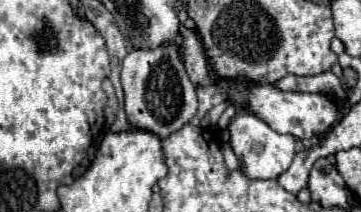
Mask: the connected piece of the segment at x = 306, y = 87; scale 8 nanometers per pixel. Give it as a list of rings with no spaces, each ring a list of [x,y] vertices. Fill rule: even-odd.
[[[318,73],[318,75],[306,75],[306,77],[298,77],[298,75],[286,75],[284,79],[280,79],[276,83],[276,87],[284,89],[284,91],[308,91],[308,93],[326,93],[334,99],[344,99],[344,89],[340,79],[332,73]]]

